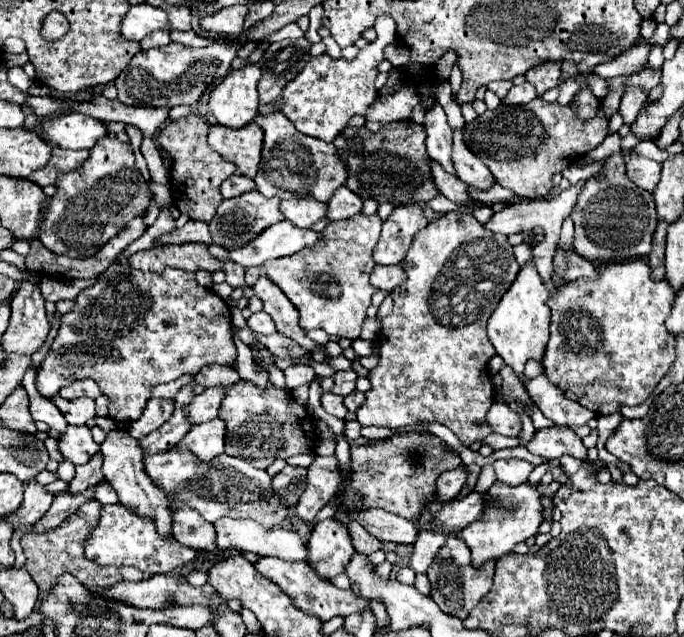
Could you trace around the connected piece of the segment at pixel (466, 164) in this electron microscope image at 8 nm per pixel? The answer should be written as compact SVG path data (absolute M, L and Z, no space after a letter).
M462 129L454 131L454 149L452 149L454 167L458 173L458 179L462 179L466 185L488 191L494 185L494 177L490 175L490 169L478 161L478 157L462 143Z

